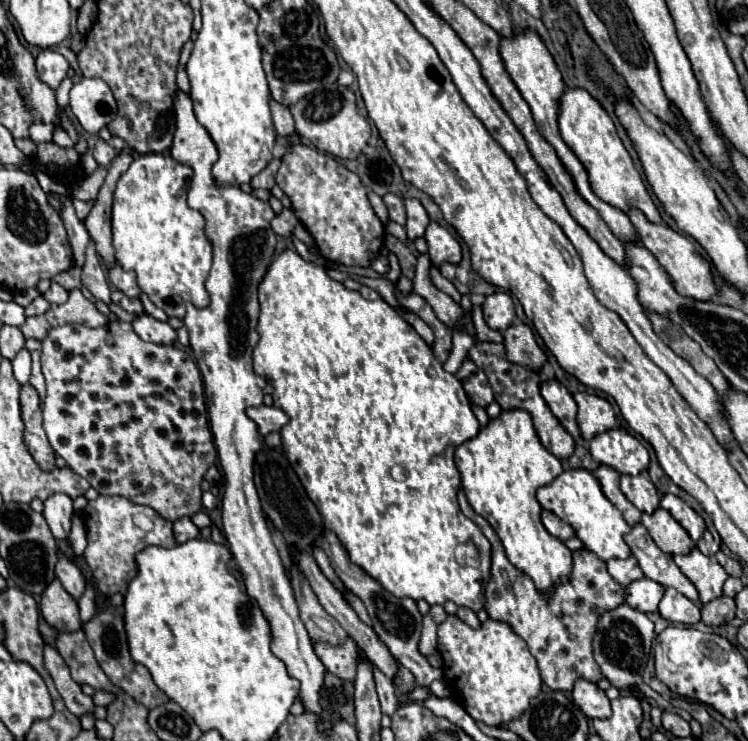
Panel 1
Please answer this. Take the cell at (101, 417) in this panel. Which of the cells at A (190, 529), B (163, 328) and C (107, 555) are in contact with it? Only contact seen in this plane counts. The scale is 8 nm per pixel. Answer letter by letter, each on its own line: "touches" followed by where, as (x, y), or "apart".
A: touches (182, 517)
B: touches (150, 341)
C: touches (139, 504)

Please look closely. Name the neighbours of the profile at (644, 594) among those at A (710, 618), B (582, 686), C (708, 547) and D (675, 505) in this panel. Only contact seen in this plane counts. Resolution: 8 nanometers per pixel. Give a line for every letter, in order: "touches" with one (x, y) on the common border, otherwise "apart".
A: apart
B: apart
C: apart
D: apart

